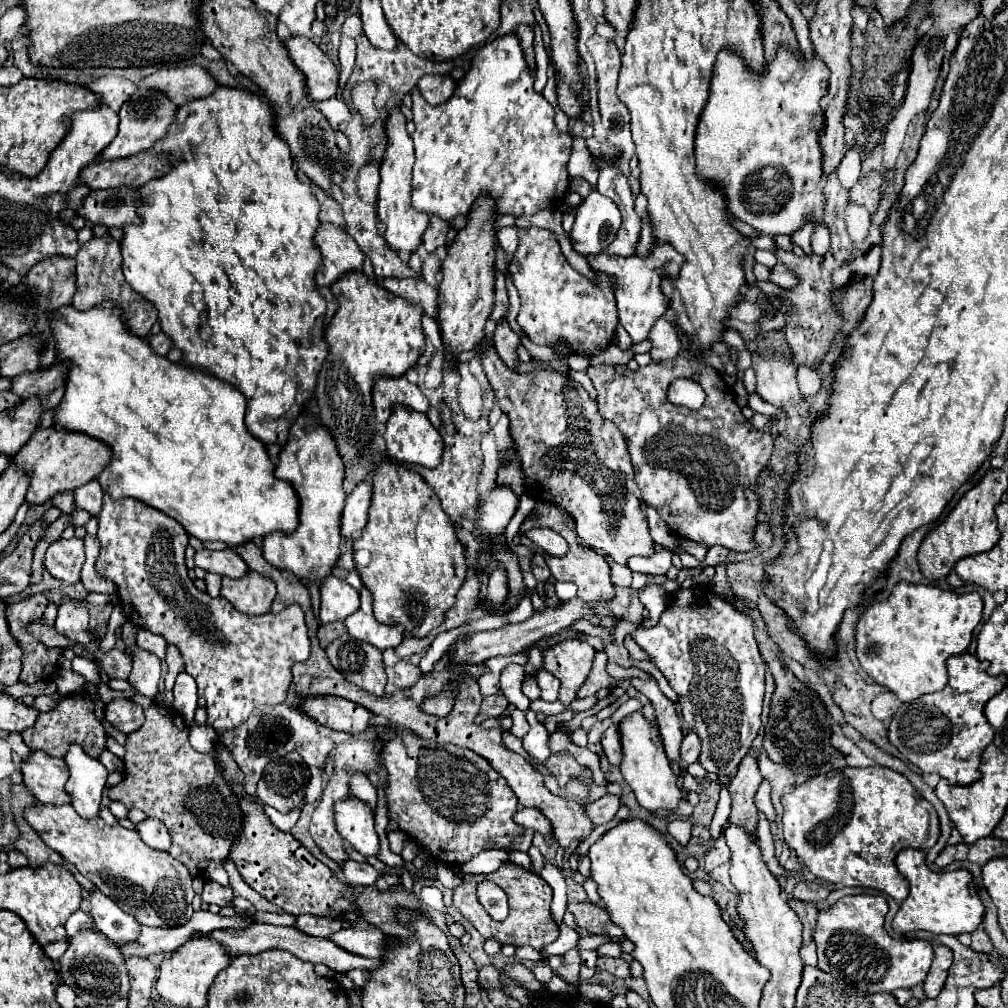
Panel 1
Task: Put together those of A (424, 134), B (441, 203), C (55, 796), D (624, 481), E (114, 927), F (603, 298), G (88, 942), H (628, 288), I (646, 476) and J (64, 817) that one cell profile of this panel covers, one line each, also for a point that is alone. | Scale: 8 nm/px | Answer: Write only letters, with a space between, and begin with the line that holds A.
A B
C
D
E
F
G
H
I
J

